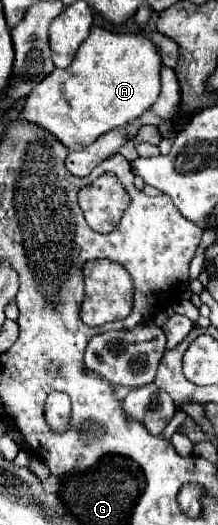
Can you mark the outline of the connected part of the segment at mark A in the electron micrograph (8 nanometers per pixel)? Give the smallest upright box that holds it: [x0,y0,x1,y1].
[21,25,161,151]

